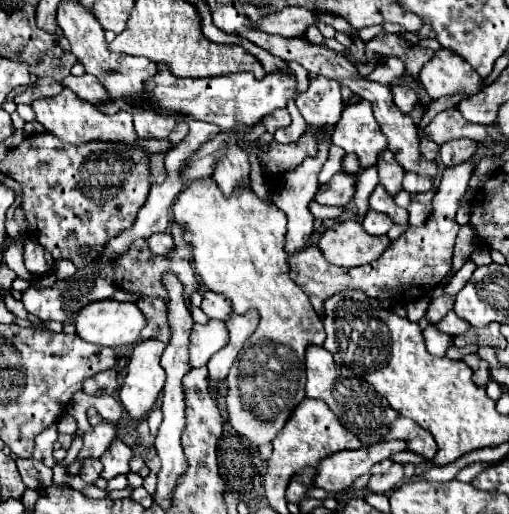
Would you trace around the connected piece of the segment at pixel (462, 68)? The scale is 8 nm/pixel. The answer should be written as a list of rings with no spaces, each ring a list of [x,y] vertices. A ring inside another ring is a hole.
[[[448,48],[436,50],[432,60],[420,70],[418,78],[432,100],[454,94],[472,96],[482,88],[482,78],[472,66],[466,60],[460,60],[454,52],[448,52]]]

